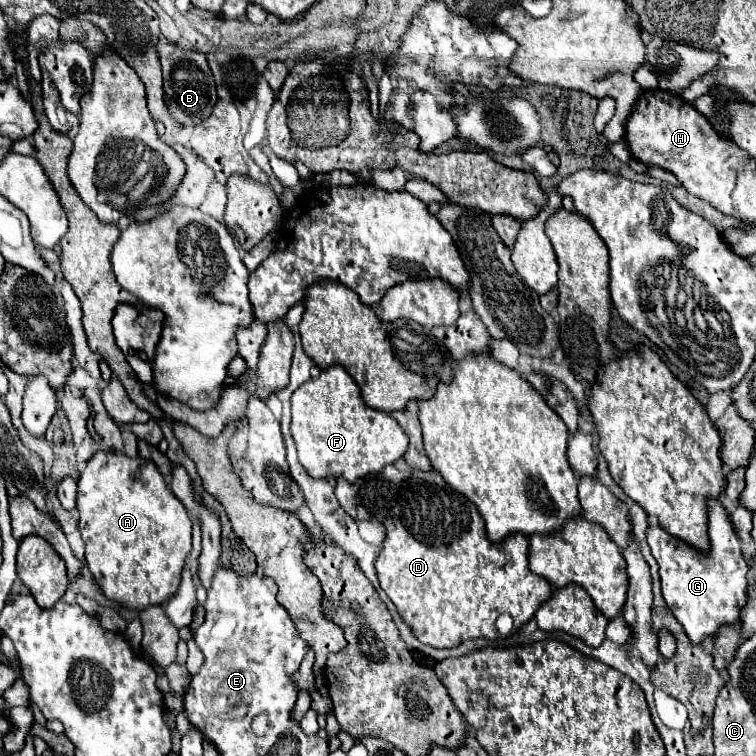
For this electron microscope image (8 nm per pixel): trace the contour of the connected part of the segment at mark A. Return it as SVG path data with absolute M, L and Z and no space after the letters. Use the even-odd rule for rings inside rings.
M96 453L80 473L76 507L80 515L80 533L86 543L88 569L108 599L126 609L144 611L164 603L178 591L182 569L192 549L192 521L152 461L142 457L132 459L124 453Z

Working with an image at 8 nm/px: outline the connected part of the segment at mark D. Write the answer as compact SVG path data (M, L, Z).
M410 471L410 475L406 477L406 481L402 483L402 493L400 493L400 499L396 501L396 505L392 507L392 511L388 513L388 519L384 519L384 527L386 527L386 539L382 543L382 549L380 549L380 555L376 557L376 573L378 573L378 581L380 581L380 587L384 589L384 593L390 597L390 601L396 605L396 609L400 611L400 617L404 619L404 623L408 623L408 627L412 627L412 633L416 635L418 641L422 641L424 645L430 645L430 647L438 647L438 649L444 649L444 647L456 647L460 645L462 641L468 641L468 639L476 639L476 637L486 637L486 639L498 639L500 633L496 631L496 619L498 615L502 613L508 613L512 615L514 619L514 631L518 631L526 621L530 621L536 613L536 609L550 599L552 595L552 587L550 583L532 573L530 567L528 567L528 537L526 535L520 535L520 533L512 533L508 539L500 541L500 543L492 543L490 539L486 539L486 529L484 529L484 519L480 517L480 511L476 509L476 505L472 501L468 501L464 495L460 495L458 491L454 491L438 471Z

